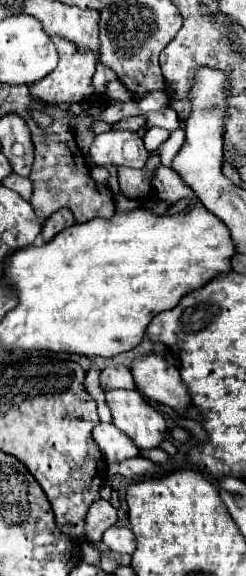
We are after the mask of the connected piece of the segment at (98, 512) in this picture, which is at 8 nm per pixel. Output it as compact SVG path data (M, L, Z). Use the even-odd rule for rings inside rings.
M97 500L89 506L85 518L85 536L91 544L97 544L103 532L117 522L117 510L107 500Z

